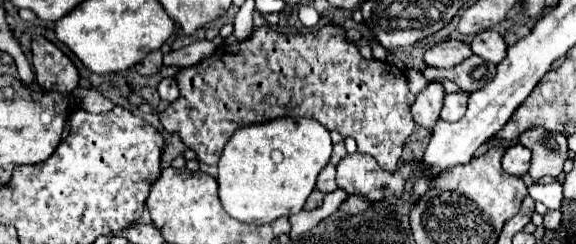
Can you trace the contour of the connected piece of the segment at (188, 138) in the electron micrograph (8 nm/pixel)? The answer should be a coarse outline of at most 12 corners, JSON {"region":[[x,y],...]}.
{"region":[[333,22],[267,24],[181,68],[159,114],[209,166],[281,116],[355,138],[395,172],[405,72]]}

